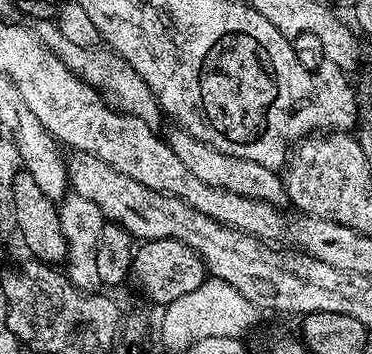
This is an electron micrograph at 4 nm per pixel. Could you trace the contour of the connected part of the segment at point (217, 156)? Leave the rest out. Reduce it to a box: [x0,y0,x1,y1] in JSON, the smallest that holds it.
[166,129,285,205]

